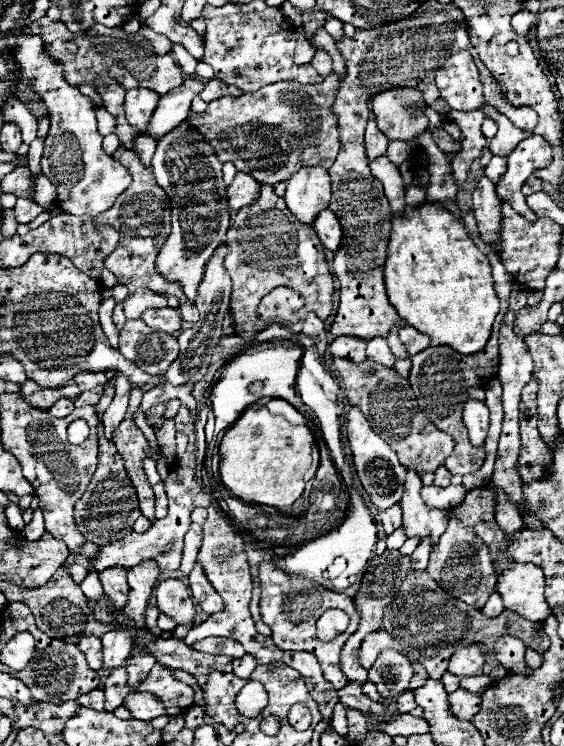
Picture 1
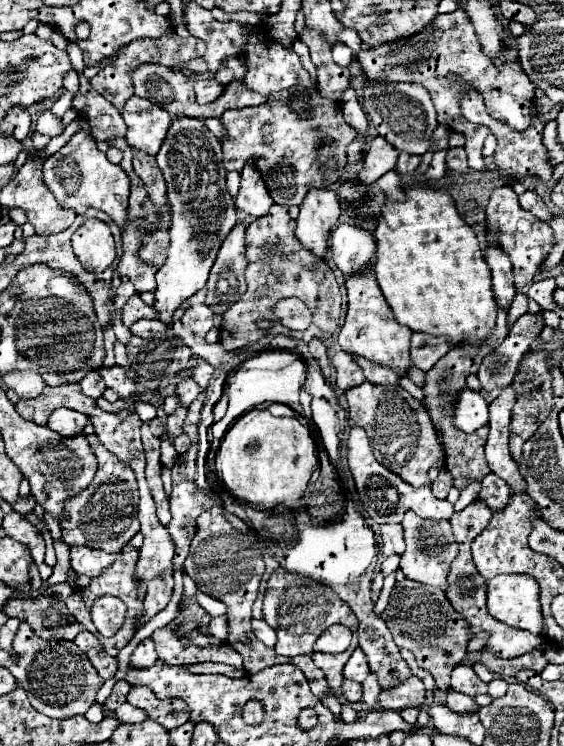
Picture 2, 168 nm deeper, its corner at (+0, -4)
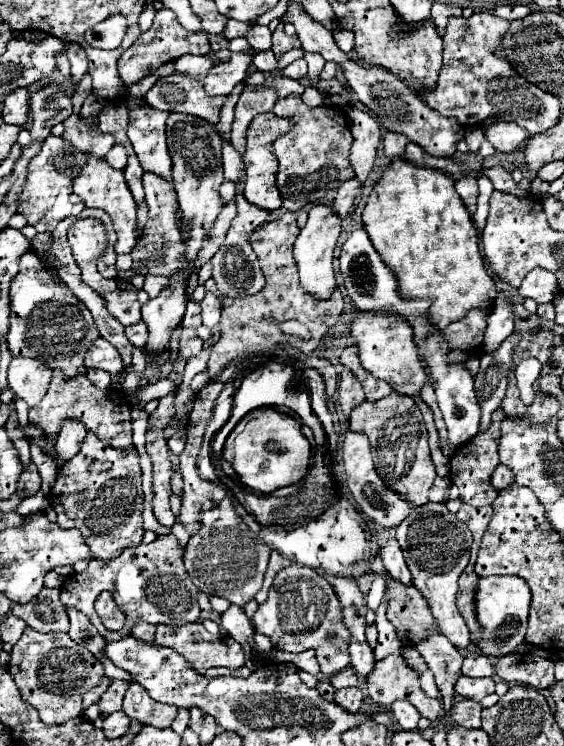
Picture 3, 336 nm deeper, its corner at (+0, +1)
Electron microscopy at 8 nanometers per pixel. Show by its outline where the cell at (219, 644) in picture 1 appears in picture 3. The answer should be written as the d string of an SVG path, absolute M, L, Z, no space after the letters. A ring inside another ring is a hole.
M188 623L183 627L163 627L163 625L157 625L157 633L155 633L155 643L161 645L161 647L169 647L173 651L177 651L179 655L183 655L193 667L197 673L205 673L205 669L209 667L229 667L229 669L237 669L237 667L243 667L245 665L245 653L243 653L243 647L231 639L231 637L219 637L215 641L213 634L209 633L202 623ZM194 634L199 634L199 640L193 638ZM211 640L211 641L210 641Z

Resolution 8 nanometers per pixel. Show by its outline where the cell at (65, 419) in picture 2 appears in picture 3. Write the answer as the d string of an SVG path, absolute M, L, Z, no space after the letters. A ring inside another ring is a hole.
M75 419L63 421L61 435L57 437L57 443L55 443L59 467L63 467L67 461L71 461L79 453L85 435L87 435L87 431L85 431L83 423L75 423Z

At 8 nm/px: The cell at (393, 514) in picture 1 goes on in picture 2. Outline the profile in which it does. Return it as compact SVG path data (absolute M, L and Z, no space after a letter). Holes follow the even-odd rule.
M383 524L379 528L379 536L381 536L381 544L383 544L383 556L403 554L405 540L403 540L401 524Z

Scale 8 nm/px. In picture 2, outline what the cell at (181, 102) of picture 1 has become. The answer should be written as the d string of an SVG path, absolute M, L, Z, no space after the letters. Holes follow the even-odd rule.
M209 78L209 80L197 80L195 82L195 96L197 96L197 102L203 102L203 104L209 104L213 102L221 92L223 92L225 86L221 86L217 80Z

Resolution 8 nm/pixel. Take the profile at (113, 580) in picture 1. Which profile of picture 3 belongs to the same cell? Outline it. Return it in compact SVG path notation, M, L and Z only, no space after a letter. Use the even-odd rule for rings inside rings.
M163 535L149 545L129 547L127 551L123 551L123 555L119 555L119 559L113 559L111 563L89 561L85 571L67 575L61 585L61 603L83 611L95 623L95 627L105 637L105 641L117 641L119 635L131 635L131 627L139 621L147 621L155 625L163 623L171 627L199 621L201 609L197 603L197 593L199 589L193 585L193 581L189 579L183 567L183 547L175 539L175 535ZM103 589L113 595L117 607L123 611L127 619L123 629L119 631L105 629L93 607L95 597Z

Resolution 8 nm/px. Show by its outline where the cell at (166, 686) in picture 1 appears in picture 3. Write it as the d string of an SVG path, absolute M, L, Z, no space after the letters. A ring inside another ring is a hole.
M131 683L125 699L123 699L123 711L129 719L139 721L141 725L151 725L157 729L165 729L173 723L177 717L177 707L155 703L139 683Z

